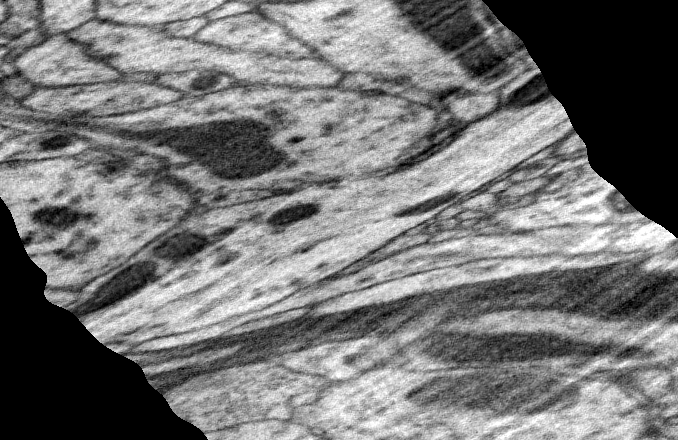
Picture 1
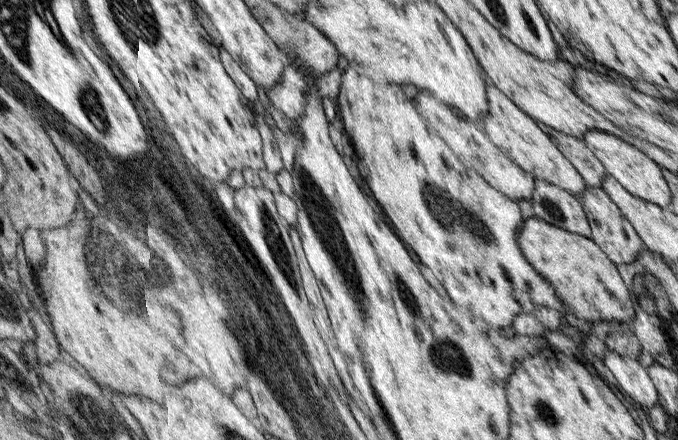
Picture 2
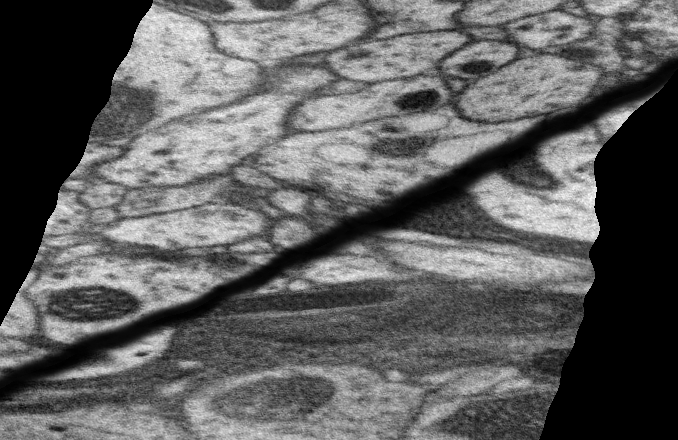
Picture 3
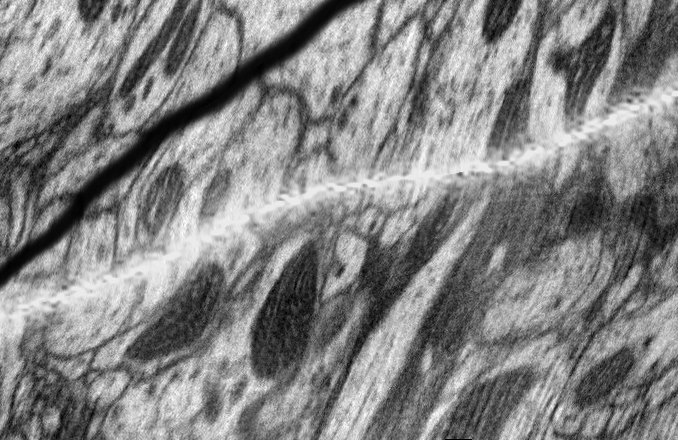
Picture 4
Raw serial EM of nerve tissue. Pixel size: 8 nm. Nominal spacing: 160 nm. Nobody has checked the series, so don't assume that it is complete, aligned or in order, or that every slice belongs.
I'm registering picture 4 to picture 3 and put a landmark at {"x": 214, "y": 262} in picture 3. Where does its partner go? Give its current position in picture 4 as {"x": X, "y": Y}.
{"x": 426, "y": 90}

